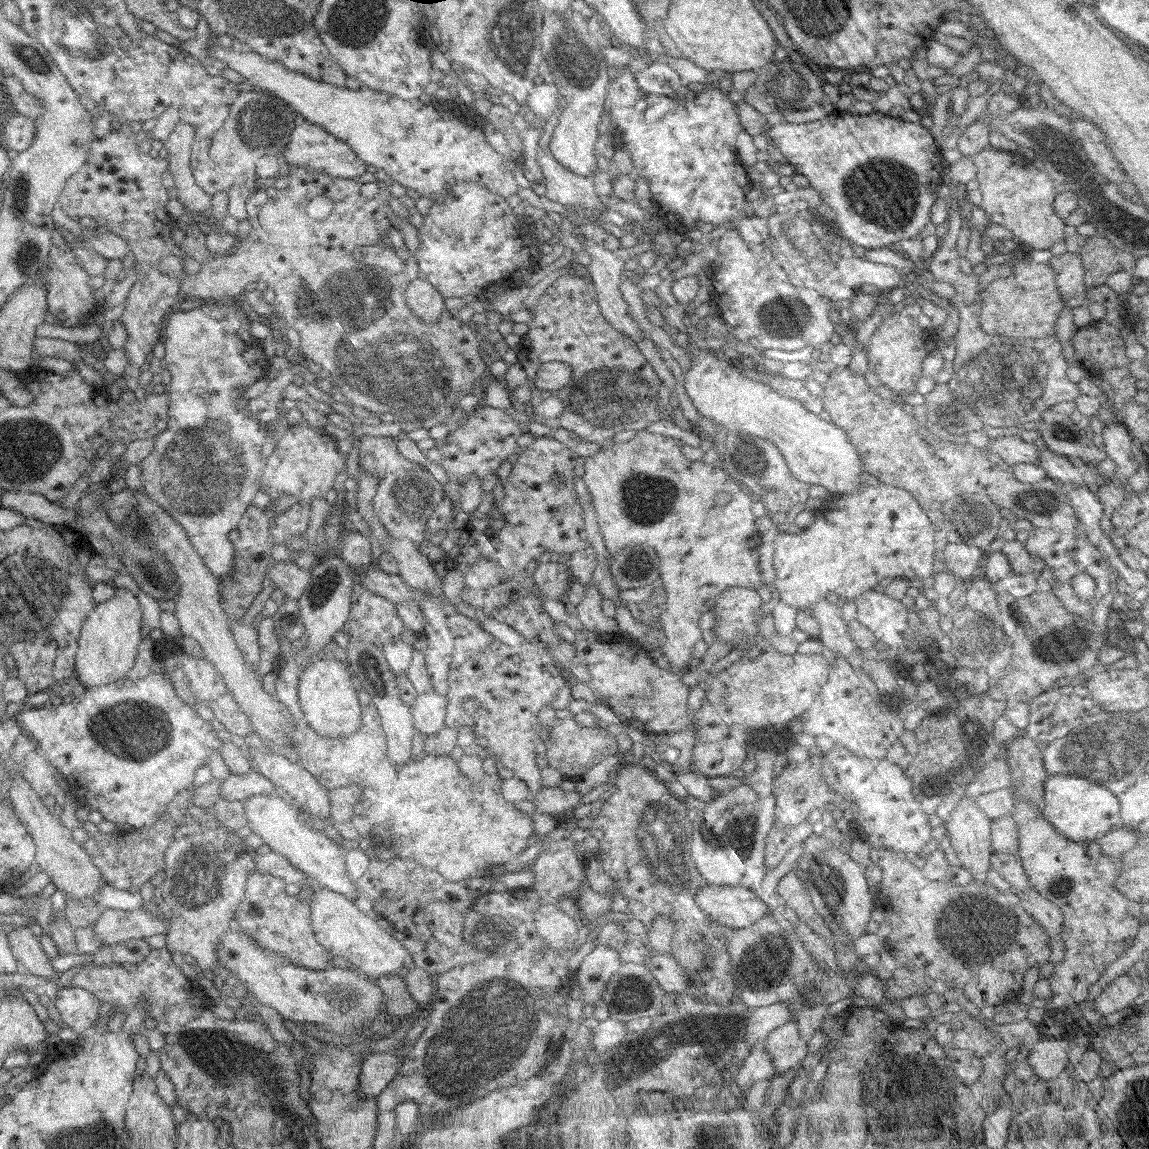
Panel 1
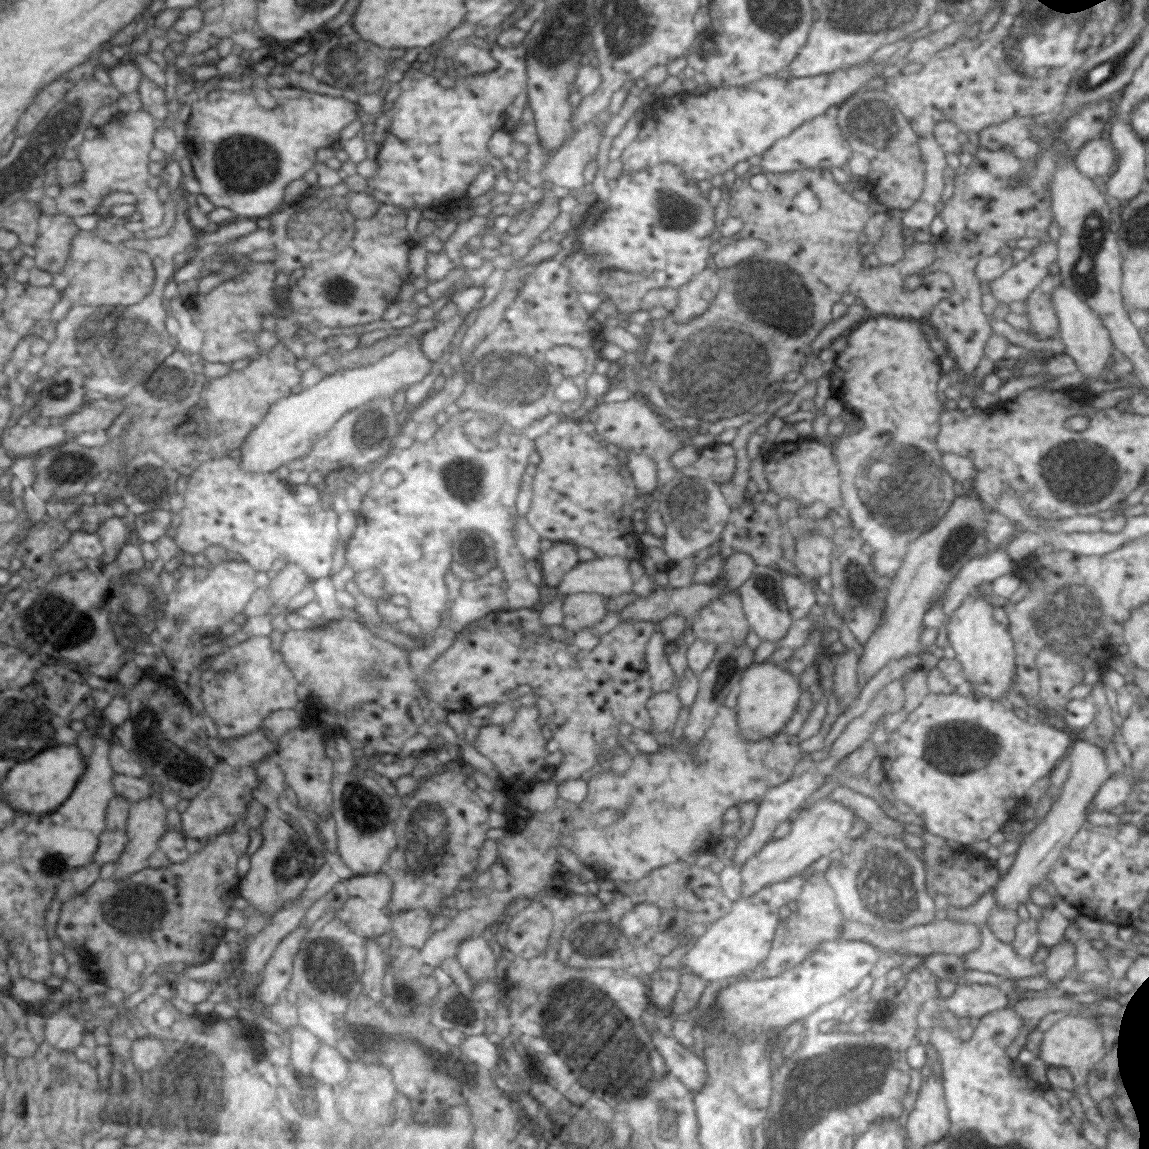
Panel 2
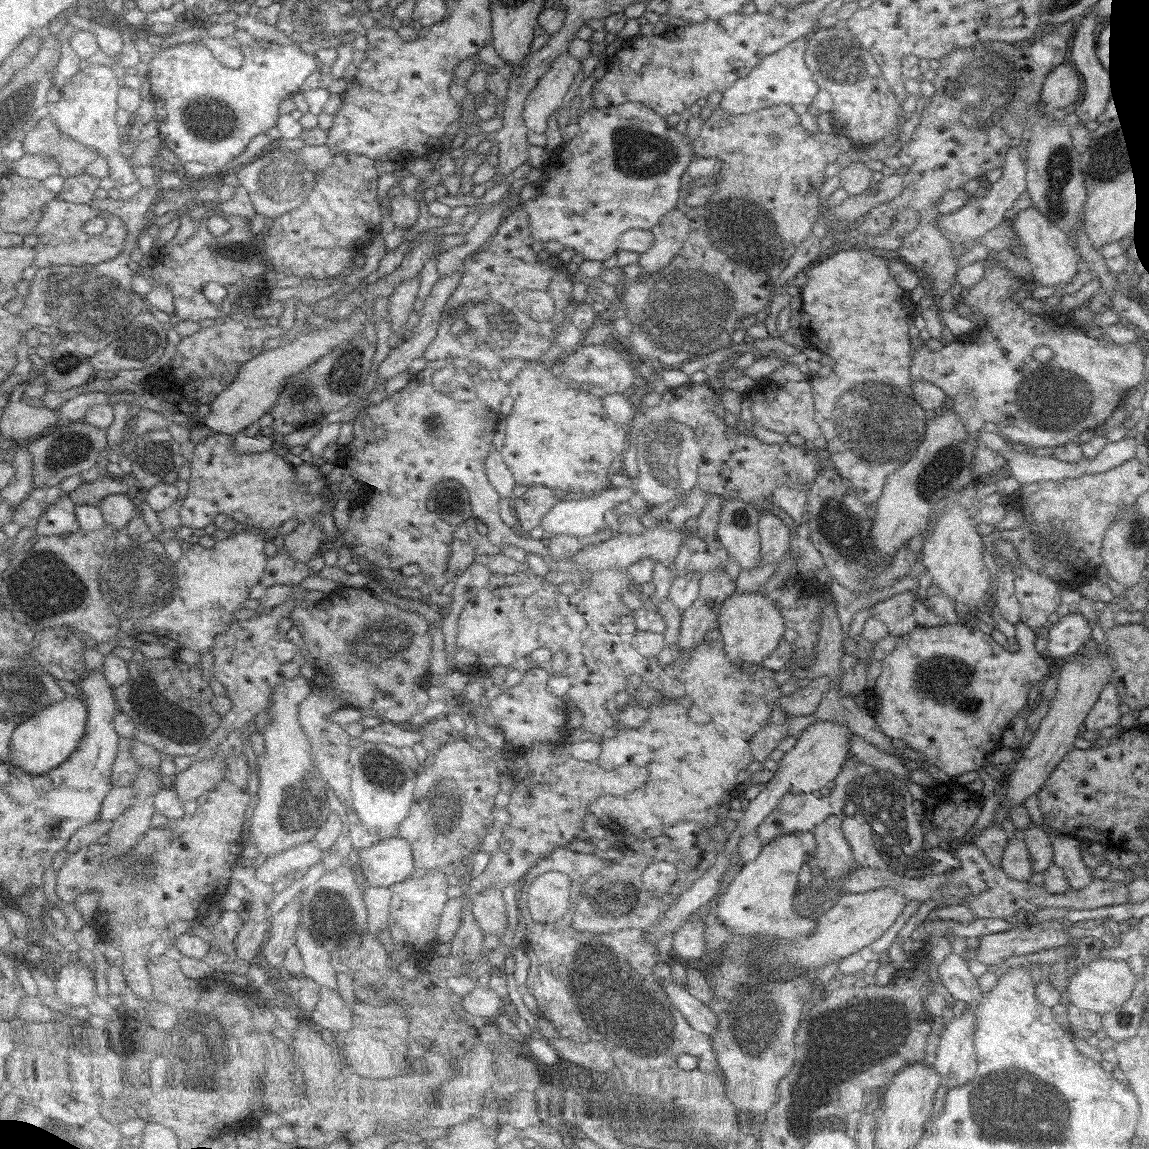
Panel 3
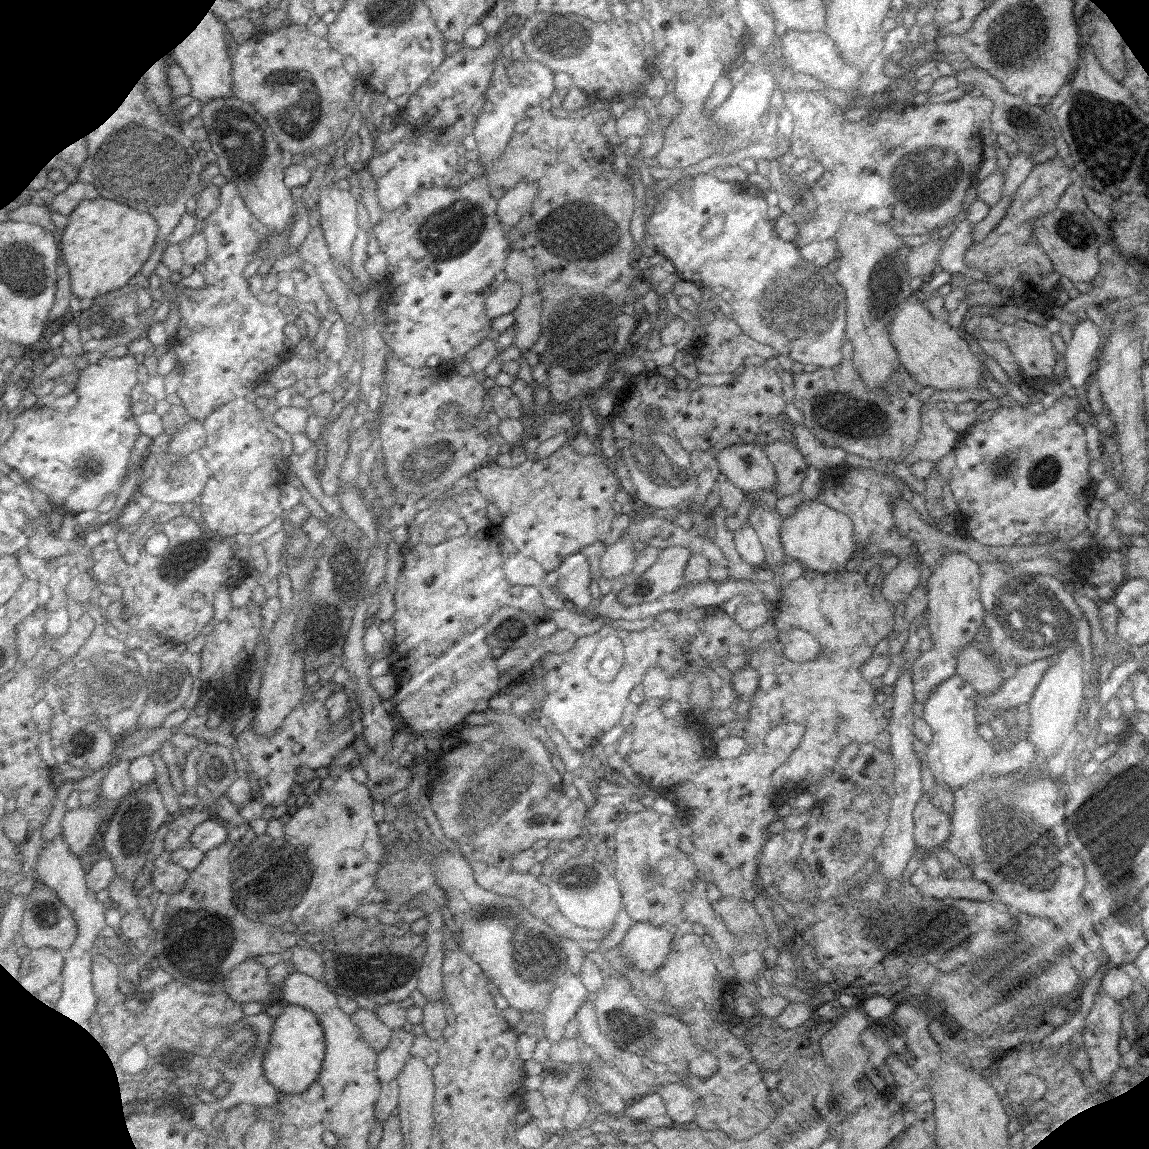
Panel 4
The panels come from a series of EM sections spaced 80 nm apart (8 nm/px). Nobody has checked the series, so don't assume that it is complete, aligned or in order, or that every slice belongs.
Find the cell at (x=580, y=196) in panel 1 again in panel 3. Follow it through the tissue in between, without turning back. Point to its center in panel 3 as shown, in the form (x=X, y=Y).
(x=550, y=96)

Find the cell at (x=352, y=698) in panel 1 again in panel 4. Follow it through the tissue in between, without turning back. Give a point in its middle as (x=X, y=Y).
(x=815, y=536)

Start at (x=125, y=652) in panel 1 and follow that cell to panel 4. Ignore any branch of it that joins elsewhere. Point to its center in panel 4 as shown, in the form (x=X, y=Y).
(x=933, y=354)

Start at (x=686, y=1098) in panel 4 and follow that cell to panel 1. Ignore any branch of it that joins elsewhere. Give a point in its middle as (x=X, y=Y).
(x=757, y=1067)

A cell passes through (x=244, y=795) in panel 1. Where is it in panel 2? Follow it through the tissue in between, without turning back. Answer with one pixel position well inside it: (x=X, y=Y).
(x=866, y=809)

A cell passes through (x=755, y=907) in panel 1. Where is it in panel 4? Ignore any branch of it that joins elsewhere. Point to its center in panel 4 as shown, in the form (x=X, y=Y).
(x=648, y=946)

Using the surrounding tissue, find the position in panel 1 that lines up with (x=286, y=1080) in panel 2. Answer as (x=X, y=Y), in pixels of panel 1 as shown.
(x=806, y=1073)

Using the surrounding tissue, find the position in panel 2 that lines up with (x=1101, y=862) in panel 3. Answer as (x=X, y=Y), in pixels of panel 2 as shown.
(x=1111, y=936)

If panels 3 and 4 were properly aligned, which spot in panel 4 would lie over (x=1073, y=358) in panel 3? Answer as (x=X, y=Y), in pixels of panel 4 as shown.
(x=918, y=134)

